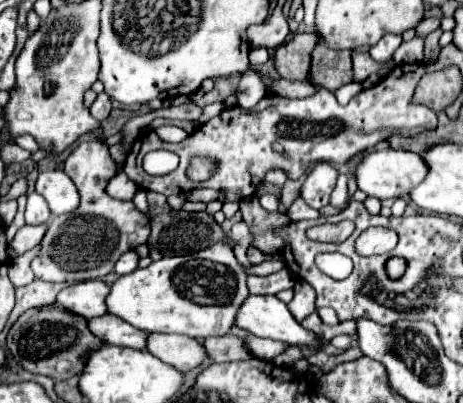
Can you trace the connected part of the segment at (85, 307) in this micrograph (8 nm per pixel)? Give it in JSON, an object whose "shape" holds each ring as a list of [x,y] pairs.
{"shape":[[[86,280],[86,282],[76,282],[68,288],[64,288],[56,304],[62,306],[64,310],[70,310],[78,316],[84,318],[96,318],[108,312],[106,306],[106,296],[110,294],[110,286],[102,280]]]}

